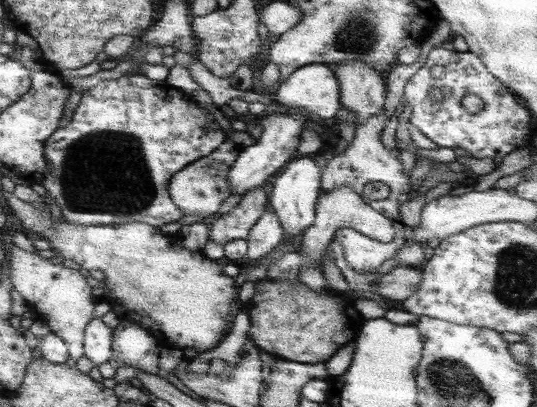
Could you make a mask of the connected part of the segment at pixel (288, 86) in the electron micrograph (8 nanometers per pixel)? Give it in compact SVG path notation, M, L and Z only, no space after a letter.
M327 64L304 65L297 69L286 81L279 82L271 93L276 107L284 107L290 111L302 111L309 117L330 119L338 115L341 107L340 86L335 71Z

